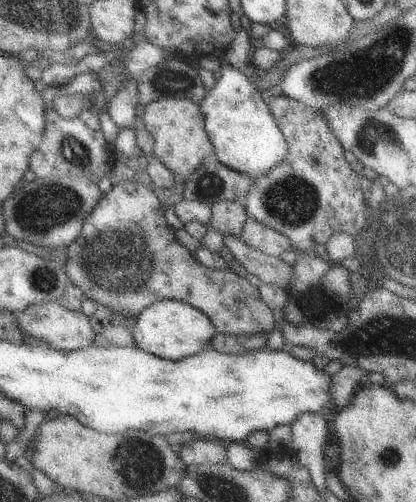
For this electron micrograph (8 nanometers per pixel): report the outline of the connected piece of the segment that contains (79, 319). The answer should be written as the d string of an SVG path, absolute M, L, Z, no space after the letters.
M45 302L30 305L16 316L20 328L27 334L40 338L44 343L58 351L77 351L94 344L96 333L90 327L88 317L82 312L74 312L64 308L58 302Z

